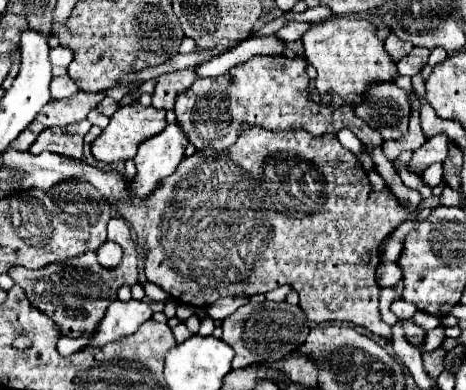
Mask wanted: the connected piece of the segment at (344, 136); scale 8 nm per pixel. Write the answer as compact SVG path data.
M344 128L338 132L336 135L339 142L343 145L343 147L347 147L349 151L353 151L355 155L357 153L361 153L363 151L363 145L361 145L361 141L353 135L353 131L350 131L347 128Z

